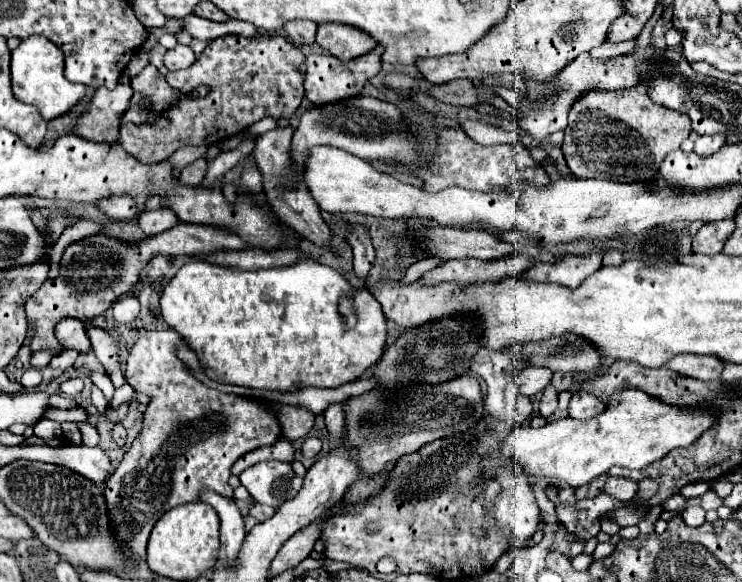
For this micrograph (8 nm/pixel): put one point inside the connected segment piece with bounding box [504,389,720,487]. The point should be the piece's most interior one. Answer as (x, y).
(636, 428)

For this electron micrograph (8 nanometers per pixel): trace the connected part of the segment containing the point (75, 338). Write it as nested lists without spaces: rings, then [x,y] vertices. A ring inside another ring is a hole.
[[[64,319],[56,325],[56,337],[64,345],[64,349],[74,349],[82,355],[86,355],[92,345],[86,335],[86,325],[78,319]]]

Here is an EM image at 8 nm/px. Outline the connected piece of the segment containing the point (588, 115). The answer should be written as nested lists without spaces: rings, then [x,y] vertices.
[[[640,85],[630,91],[592,91],[572,105],[572,113],[568,115],[568,127],[564,129],[562,151],[574,177],[638,183],[652,179],[658,173],[664,157],[670,151],[678,149],[680,143],[690,135],[690,131],[692,127],[686,115],[652,103],[646,89]]]

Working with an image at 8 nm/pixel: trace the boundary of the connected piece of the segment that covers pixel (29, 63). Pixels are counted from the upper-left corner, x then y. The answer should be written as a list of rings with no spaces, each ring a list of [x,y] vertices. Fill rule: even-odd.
[[[32,35],[12,51],[12,91],[22,103],[38,107],[46,121],[68,113],[86,95],[84,85],[70,83],[64,77],[64,53],[44,35]]]

